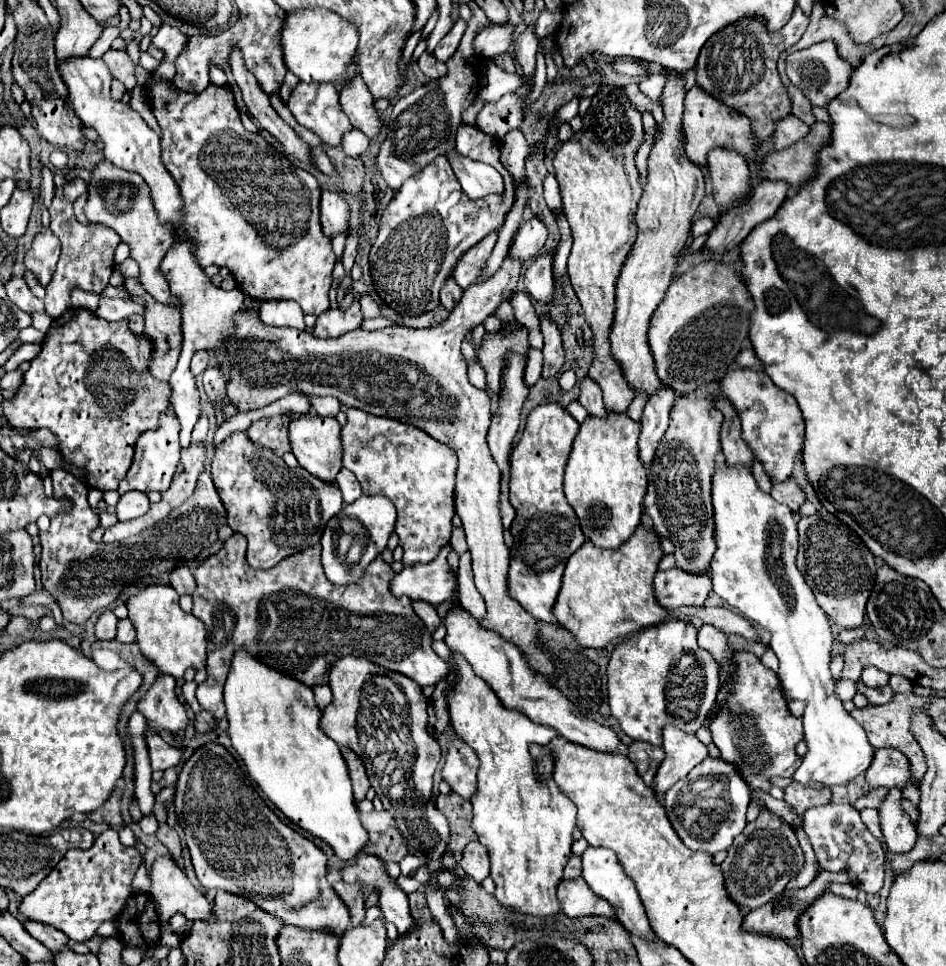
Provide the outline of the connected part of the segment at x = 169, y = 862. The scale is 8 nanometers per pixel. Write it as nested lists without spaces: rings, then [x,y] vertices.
[[[156,856],[154,864],[152,864],[152,870],[148,872],[150,876],[150,894],[156,902],[156,910],[158,910],[158,916],[162,922],[166,922],[168,918],[172,918],[176,912],[184,914],[188,920],[212,920],[212,904],[206,900],[206,896],[196,890],[188,876],[178,868],[176,860],[172,856]]]

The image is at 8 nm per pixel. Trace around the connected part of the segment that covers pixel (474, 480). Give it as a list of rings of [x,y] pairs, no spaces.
[[[506,258],[490,280],[464,290],[454,312],[444,322],[424,330],[392,326],[368,332],[358,328],[338,338],[318,338],[306,330],[262,322],[260,302],[254,302],[250,310],[234,314],[236,330],[224,340],[224,356],[230,360],[226,392],[238,412],[264,408],[290,392],[334,396],[348,408],[360,408],[374,416],[388,416],[418,426],[452,448],[458,456],[454,506],[466,530],[468,550],[472,552],[474,584],[486,602],[486,616],[478,622],[482,628],[500,634],[502,640],[512,642],[528,666],[554,684],[558,672],[552,654],[540,648],[538,622],[508,594],[510,550],[504,544],[498,512],[500,474],[486,442],[492,416],[490,396],[470,384],[466,360],[460,354],[464,336],[482,324],[500,302],[510,300],[520,274],[522,264]]]

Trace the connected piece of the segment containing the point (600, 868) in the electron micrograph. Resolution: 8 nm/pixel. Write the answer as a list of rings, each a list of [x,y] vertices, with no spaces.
[[[588,846],[586,852],[582,854],[582,878],[586,880],[586,884],[604,900],[608,900],[612,904],[612,908],[616,910],[616,916],[620,918],[620,924],[632,934],[638,936],[640,940],[646,942],[660,942],[660,938],[654,934],[654,930],[648,924],[648,916],[646,910],[640,902],[640,896],[636,892],[636,884],[630,880],[630,876],[626,876],[622,864],[618,864],[618,856],[614,856],[614,852],[610,852],[608,848],[592,848]]]

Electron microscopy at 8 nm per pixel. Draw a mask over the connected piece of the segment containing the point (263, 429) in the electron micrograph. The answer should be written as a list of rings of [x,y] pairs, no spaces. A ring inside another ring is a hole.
[[[278,414],[252,422],[252,426],[248,428],[248,436],[252,442],[270,448],[276,456],[284,456],[286,452],[290,452],[288,426],[290,426],[290,416]]]

